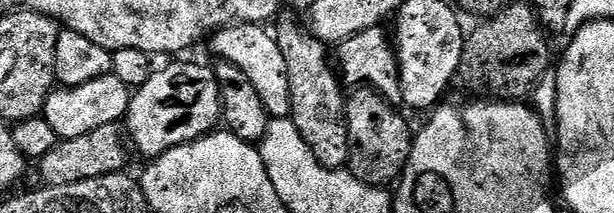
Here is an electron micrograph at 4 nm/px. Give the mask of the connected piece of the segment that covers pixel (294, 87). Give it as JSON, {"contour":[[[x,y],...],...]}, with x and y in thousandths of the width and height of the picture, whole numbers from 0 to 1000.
{"contour":[[[482,94],[459,99],[446,131],[446,164],[466,272],[476,484],[472,554],[485,592],[485,629],[492,629],[498,685],[505,685],[524,779],[559,793],[567,765],[564,432],[555,362],[544,333],[536,230],[490,99],[489,113]]]}

